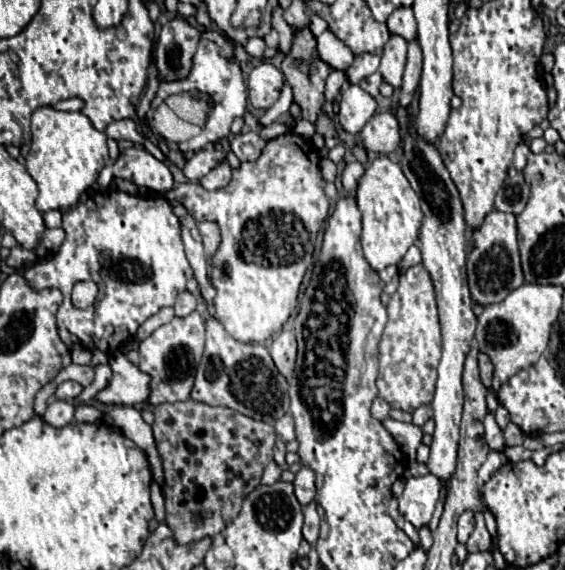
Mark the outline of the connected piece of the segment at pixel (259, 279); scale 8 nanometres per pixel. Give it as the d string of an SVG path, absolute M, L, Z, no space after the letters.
M286 133L276 139L270 139L262 149L256 161L244 161L232 173L232 181L218 189L206 191L200 183L182 183L162 197L182 203L194 221L216 221L222 231L222 243L216 255L212 257L210 279L216 287L218 295L214 299L216 319L224 325L224 329L242 343L264 343L282 331L282 325L288 321L290 313L298 305L298 291L304 281L306 269L312 263L314 243L318 231L322 229L330 201L324 193L326 181L320 171L320 155L316 151L308 153L298 143L306 143L304 137L296 133Z

